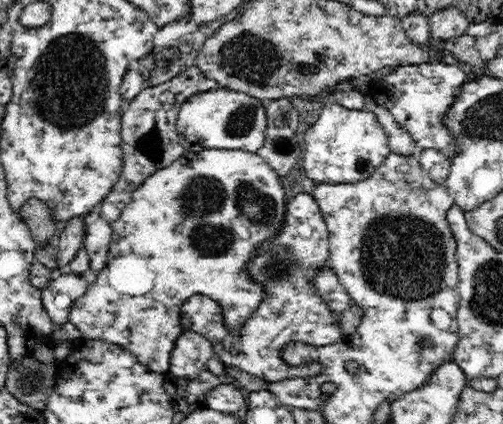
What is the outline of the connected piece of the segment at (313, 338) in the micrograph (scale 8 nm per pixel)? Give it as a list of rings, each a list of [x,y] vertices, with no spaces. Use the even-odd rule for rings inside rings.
[[[300,193],[292,199],[292,202],[289,203],[289,222],[290,224],[286,228],[285,233],[278,235],[272,240],[266,246],[266,254],[258,254],[258,258],[252,264],[253,277],[260,282],[264,282],[265,286],[269,286],[269,289],[266,289],[268,296],[264,298],[260,308],[244,323],[238,326],[226,324],[221,306],[216,300],[206,296],[206,294],[193,294],[181,306],[182,325],[185,330],[199,332],[202,336],[208,338],[212,342],[221,362],[239,367],[269,382],[274,382],[275,379],[286,378],[287,375],[312,377],[324,372],[325,363],[321,362],[321,358],[311,357],[300,363],[289,362],[289,359],[286,359],[284,354],[290,344],[299,343],[317,349],[336,344],[343,337],[337,325],[334,312],[308,287],[308,281],[306,281],[310,276],[311,268],[328,264],[330,255],[328,226],[316,197],[312,194]]]

